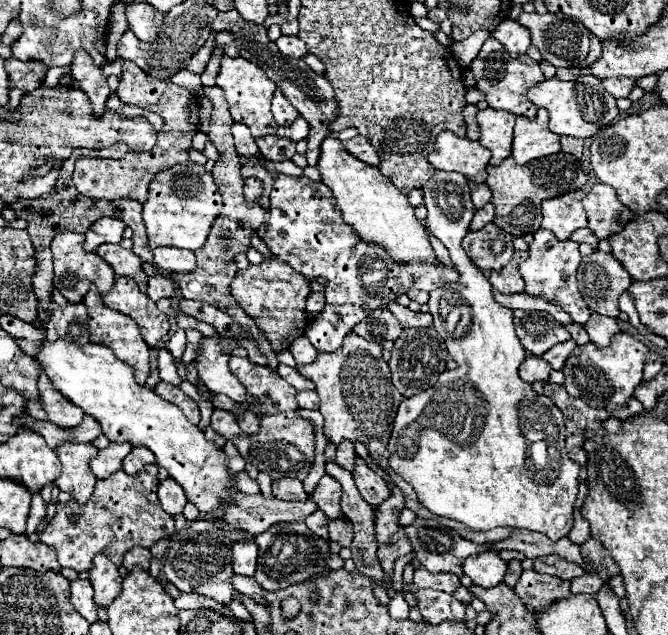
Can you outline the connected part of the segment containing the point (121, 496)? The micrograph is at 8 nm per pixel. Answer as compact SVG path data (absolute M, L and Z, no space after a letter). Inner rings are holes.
M156 463L146 465L134 477L126 475L124 471L116 471L108 479L98 479L98 485L94 487L94 493L86 505L78 505L76 501L56 505L56 515L40 533L40 541L56 549L58 563L62 567L70 567L78 573L92 569L92 559L96 553L104 553L116 567L120 567L124 553L134 545L152 547L156 541L174 535L174 519L160 507L156 485Z

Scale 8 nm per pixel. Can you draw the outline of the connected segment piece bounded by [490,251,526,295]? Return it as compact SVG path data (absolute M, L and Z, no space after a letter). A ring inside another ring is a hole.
M516 251L514 257L510 259L508 265L504 265L502 271L492 271L490 273L490 283L494 287L494 291L500 293L522 293L524 291L524 279L518 273L518 263L526 259L524 251Z

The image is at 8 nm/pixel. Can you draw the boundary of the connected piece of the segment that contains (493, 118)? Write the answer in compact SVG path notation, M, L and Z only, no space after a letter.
M490 107L478 111L478 125L482 131L480 143L492 151L492 165L500 165L506 157L510 157L514 119L516 117L508 111L494 111Z

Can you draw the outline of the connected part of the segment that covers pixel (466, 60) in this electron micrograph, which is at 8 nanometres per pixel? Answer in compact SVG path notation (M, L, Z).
M476 31L472 33L468 39L464 41L454 41L452 43L452 53L456 57L456 61L466 69L470 67L470 61L474 61L478 57L478 51L482 47L482 43L490 37L490 31Z

